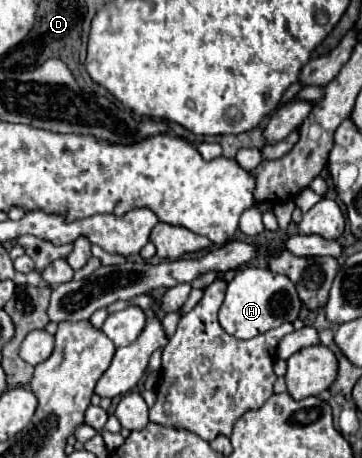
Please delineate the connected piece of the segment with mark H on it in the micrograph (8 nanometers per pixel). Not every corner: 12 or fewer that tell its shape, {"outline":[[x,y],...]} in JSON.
{"outline":[[242,268],[218,320],[248,340],[294,322],[302,300],[288,276]]}

